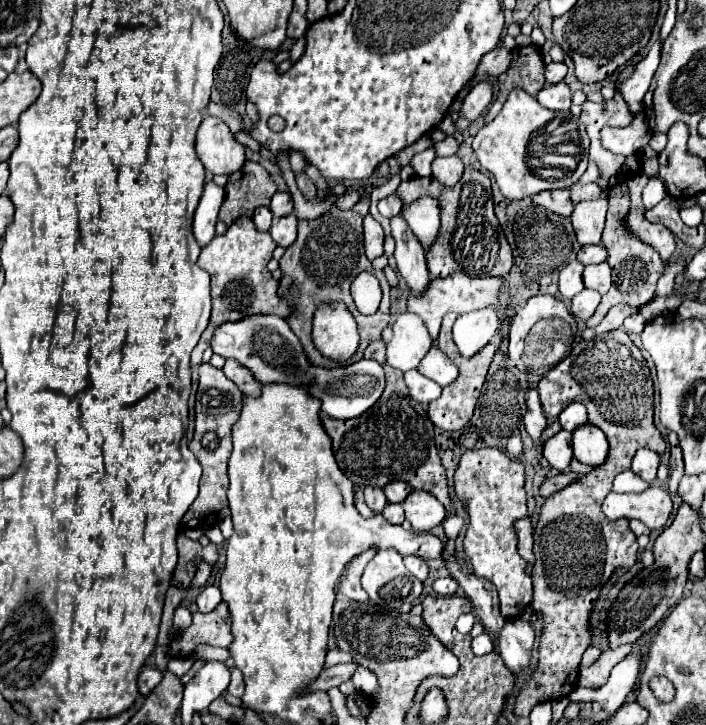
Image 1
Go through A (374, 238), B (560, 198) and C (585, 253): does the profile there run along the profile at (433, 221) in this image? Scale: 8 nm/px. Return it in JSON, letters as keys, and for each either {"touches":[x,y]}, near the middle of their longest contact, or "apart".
{"A":"apart","B":"apart","C":"apart"}

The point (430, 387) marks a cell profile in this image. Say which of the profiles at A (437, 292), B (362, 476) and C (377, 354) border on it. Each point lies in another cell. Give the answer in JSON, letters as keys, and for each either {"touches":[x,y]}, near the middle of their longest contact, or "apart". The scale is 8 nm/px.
{"A":"apart","B":{"touches":[409,392]},"C":"apart"}

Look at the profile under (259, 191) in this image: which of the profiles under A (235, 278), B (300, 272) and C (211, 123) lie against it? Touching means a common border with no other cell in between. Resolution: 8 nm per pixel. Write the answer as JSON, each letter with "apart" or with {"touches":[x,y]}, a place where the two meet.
{"A":{"touches":[239,218]},"B":"apart","C":{"touches":[239,169]}}

